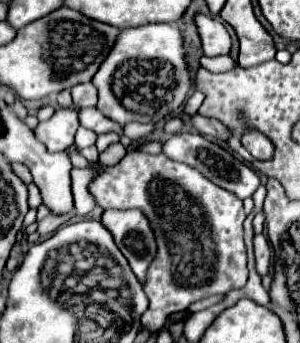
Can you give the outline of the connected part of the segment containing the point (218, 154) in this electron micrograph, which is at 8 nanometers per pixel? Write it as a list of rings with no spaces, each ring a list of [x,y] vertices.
[[[178,133],[172,139],[168,139],[164,143],[164,153],[180,163],[186,163],[190,167],[196,167],[206,179],[210,179],[214,185],[234,193],[240,199],[252,197],[252,193],[258,189],[260,185],[260,177],[254,169],[246,167],[242,161],[238,161],[234,155],[230,155],[226,149],[222,149],[220,145],[204,139],[202,135],[192,135],[192,133]]]

